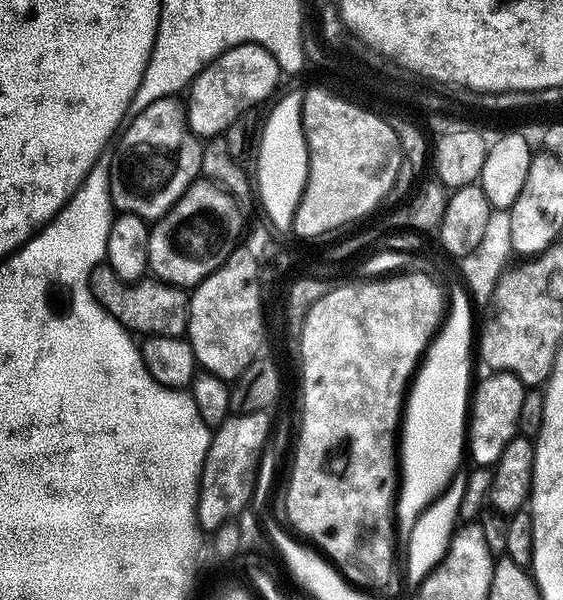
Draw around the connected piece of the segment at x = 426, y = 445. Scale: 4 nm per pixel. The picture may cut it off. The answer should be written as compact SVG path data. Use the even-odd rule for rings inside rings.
M459 286L408 388L404 419L400 424L400 487L396 493L398 527L406 534L462 468L462 456L464 460L464 449L468 444L468 397L472 392L470 306L472 300L467 289Z

